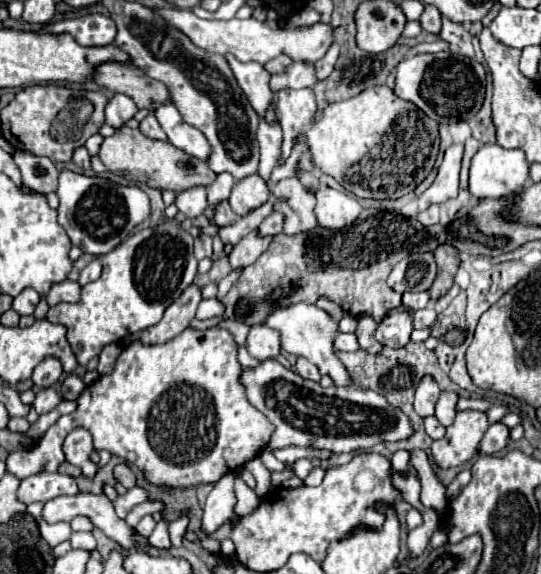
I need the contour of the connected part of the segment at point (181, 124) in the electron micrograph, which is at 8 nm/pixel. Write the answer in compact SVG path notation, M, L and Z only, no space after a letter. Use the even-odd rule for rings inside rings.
M174 104L158 106L156 118L164 128L164 132L168 134L170 144L174 144L176 148L184 150L194 158L200 158L200 160L210 158L210 144L206 142L206 136L200 130L194 130L194 126L186 124Z

